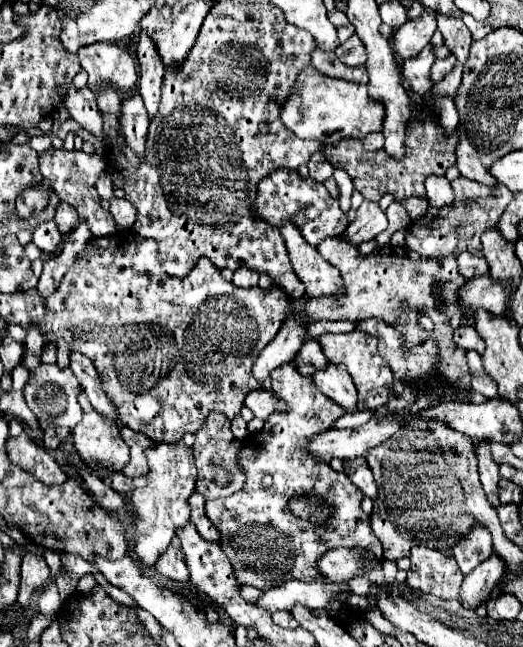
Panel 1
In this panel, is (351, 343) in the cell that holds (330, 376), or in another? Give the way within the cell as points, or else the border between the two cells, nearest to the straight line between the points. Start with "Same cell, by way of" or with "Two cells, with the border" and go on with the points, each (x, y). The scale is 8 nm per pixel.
Two cells, with the border (330, 362), (345, 366), (346, 370), (348, 371), (348, 374), (351, 375), (353, 383), (355, 384), (358, 393), (358, 409)

